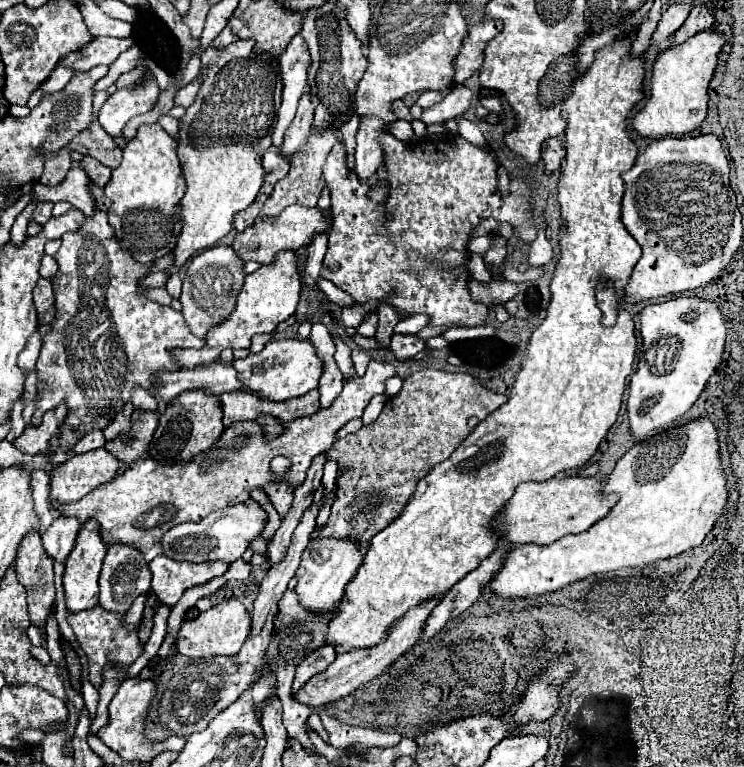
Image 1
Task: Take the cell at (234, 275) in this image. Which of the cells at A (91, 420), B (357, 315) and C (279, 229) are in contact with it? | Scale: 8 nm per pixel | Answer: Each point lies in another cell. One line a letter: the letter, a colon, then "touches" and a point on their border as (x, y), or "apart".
A: touches (188, 327)
B: apart
C: touches (236, 254)

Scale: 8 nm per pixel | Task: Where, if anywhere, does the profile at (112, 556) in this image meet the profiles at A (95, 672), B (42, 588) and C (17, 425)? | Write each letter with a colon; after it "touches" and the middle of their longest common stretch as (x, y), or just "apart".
A: touches (110, 610)
B: apart
C: apart

